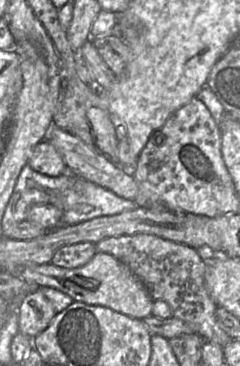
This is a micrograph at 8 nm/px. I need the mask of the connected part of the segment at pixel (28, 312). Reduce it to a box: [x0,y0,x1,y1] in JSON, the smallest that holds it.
[18,289,57,339]

